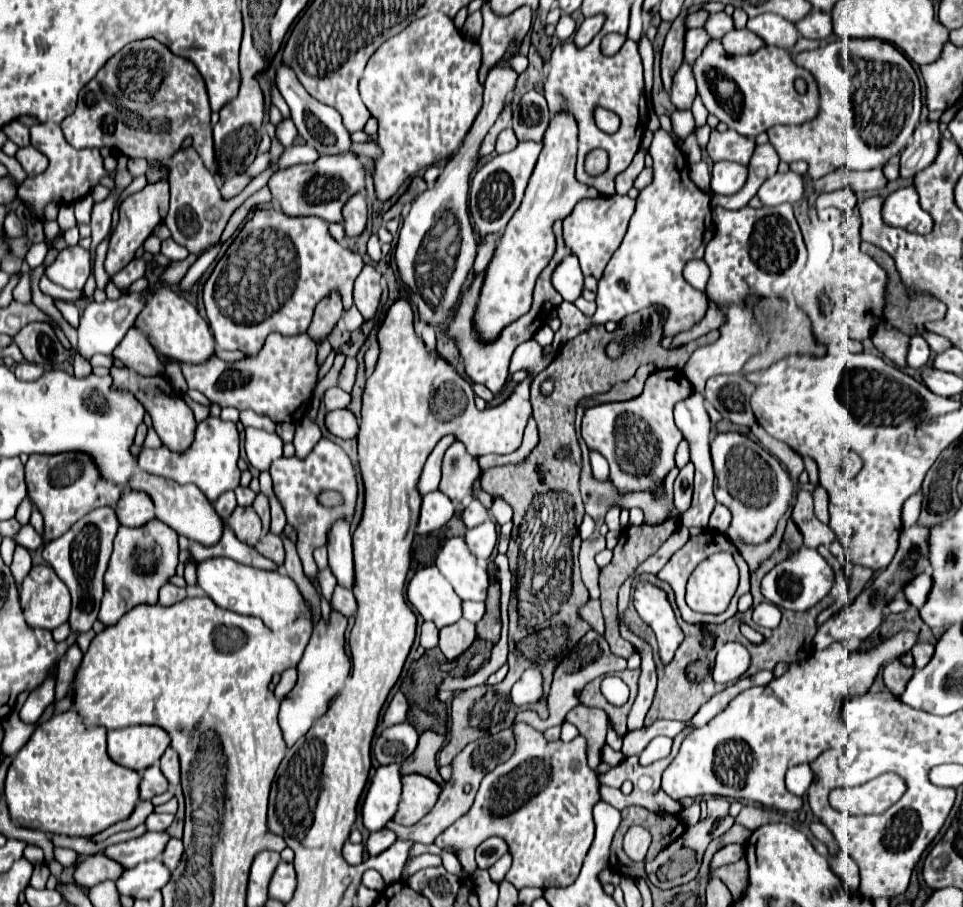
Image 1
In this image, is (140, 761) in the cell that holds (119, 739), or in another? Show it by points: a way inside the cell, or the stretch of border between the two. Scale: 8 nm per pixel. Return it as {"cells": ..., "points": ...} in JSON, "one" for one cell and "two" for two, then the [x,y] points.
{"cells":"one","points":[[133,750]]}

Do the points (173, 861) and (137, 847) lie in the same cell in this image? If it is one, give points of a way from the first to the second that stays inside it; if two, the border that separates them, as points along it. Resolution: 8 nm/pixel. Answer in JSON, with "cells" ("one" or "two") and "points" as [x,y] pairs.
{"cells":"two","points":[[161,857],[172,835]]}

